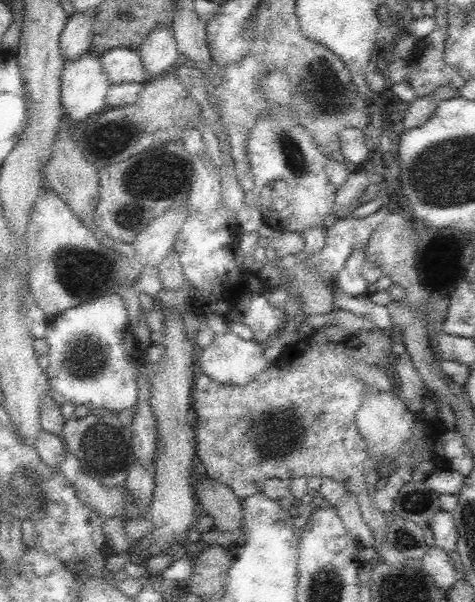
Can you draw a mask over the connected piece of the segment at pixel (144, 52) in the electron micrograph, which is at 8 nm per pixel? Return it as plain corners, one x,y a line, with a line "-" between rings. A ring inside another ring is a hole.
170,25
151,30
137,51
143,61
145,72
151,73
153,78
173,71
180,53

